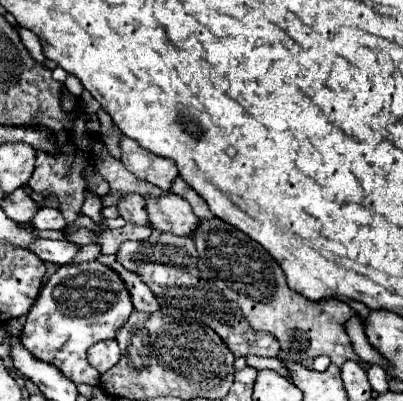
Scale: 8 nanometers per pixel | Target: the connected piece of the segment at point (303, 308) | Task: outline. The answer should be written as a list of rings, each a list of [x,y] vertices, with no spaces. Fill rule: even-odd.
[[[220,218],[200,220],[200,226],[196,228],[192,240],[198,250],[202,276],[216,282],[224,296],[228,296],[228,300],[234,300],[242,308],[244,318],[252,324],[252,328],[276,336],[284,358],[306,364],[324,354],[338,368],[346,360],[354,360],[364,370],[368,370],[368,364],[362,362],[360,356],[352,350],[350,338],[344,330],[348,318],[354,316],[354,310],[346,302],[328,300],[324,304],[316,304],[296,294],[288,288],[278,262],[258,242],[248,238],[244,232],[238,232],[234,226],[222,222]]]

